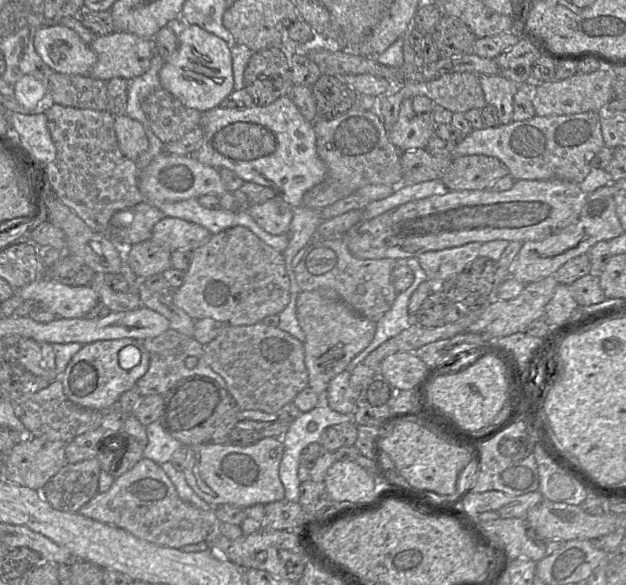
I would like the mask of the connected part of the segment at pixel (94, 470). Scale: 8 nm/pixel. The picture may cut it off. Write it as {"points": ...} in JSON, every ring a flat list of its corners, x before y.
{"points":[[97,458,62,467,40,490,55,509,79,512,98,492,101,467]]}

